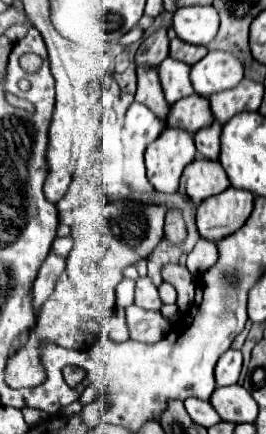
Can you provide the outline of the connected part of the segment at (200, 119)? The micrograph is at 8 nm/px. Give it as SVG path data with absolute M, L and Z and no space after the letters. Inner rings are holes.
M191 94L175 102L167 116L167 126L183 128L191 134L195 134L201 128L207 128L211 122L213 122L213 114L209 108L209 100L199 94Z

